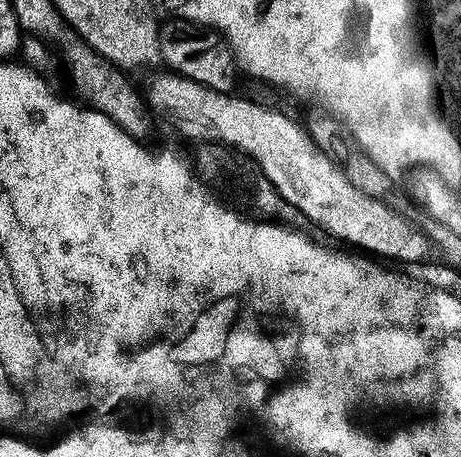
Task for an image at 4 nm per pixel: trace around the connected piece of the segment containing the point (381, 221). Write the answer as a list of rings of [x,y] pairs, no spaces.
[[[162,71],[150,85],[148,101],[155,110],[158,108],[164,116],[171,117],[179,131],[194,143],[217,143],[237,151],[243,158],[251,157],[262,168],[261,176],[274,184],[274,189],[289,205],[297,212],[299,209],[324,232],[347,241],[350,244],[347,246],[390,263],[421,263],[431,256],[432,244],[417,224],[358,191],[345,177],[342,166],[310,138],[301,124],[298,126],[278,109],[238,96],[217,93],[173,71]]]

